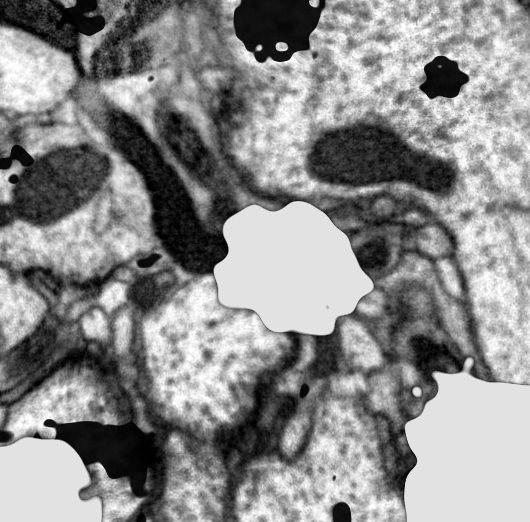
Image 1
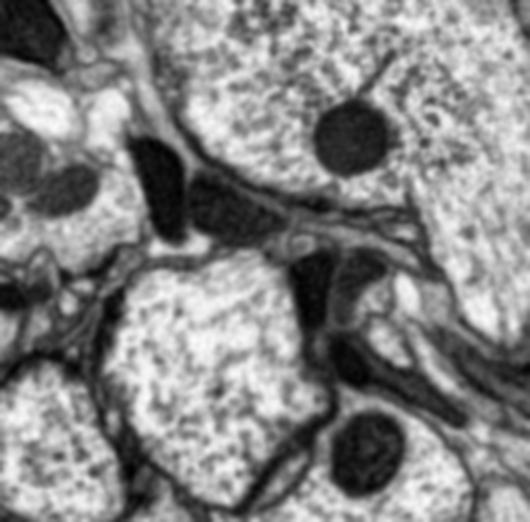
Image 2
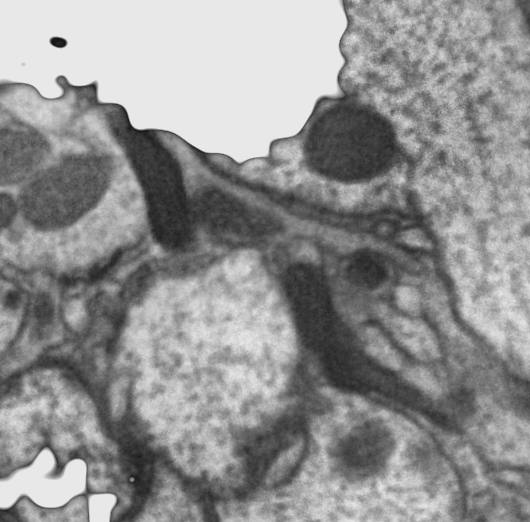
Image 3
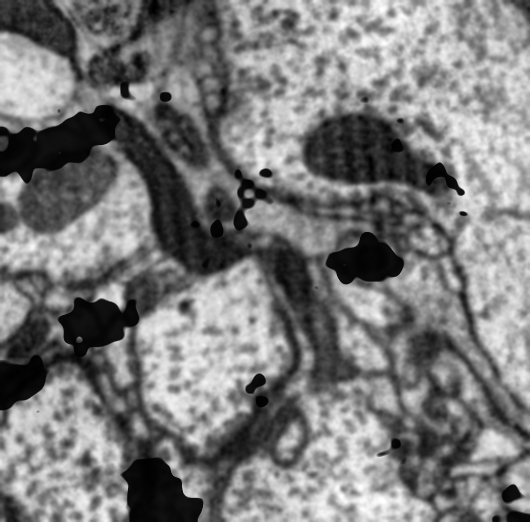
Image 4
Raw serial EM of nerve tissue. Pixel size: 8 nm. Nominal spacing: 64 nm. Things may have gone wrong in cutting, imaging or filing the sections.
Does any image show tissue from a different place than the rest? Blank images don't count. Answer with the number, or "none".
none

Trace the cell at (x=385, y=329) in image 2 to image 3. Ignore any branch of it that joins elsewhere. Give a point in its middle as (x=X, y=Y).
(x=372, y=342)

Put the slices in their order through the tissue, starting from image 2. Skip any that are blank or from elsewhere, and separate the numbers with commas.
2, 3, 4, 1

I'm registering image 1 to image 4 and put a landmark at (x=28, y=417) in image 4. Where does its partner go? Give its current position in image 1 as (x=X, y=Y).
(x=28, y=422)

